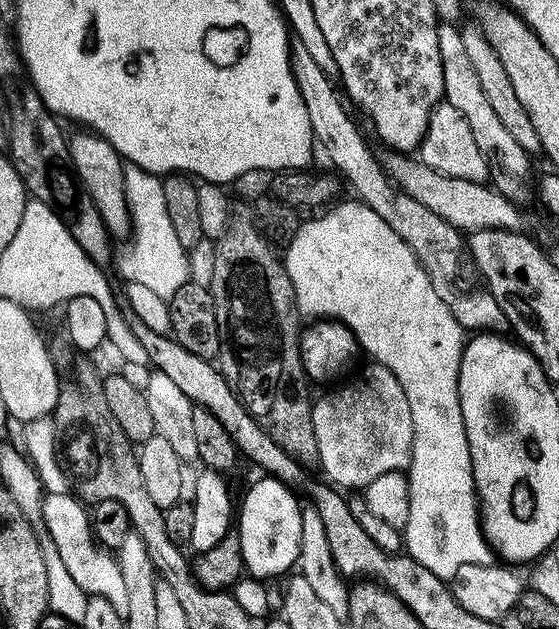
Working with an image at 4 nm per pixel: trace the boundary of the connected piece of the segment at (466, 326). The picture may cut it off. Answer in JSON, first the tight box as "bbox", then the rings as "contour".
{"bbox":[291,42,505,332],"contour":[[[298,42],[292,45],[291,67],[294,79],[297,80],[298,92],[301,93],[309,115],[311,137],[317,143],[318,149],[320,146],[327,153],[328,160],[336,166],[334,169],[342,175],[345,182],[347,177],[348,184],[355,189],[354,197],[373,208],[373,212],[377,212],[377,216],[381,216],[381,220],[385,220],[385,224],[389,224],[389,228],[393,228],[393,232],[397,232],[397,236],[401,236],[405,244],[409,244],[413,256],[417,256],[421,268],[425,268],[429,284],[433,284],[433,292],[437,292],[445,308],[453,312],[453,320],[457,320],[457,324],[467,332],[487,332],[492,328],[499,328],[499,325],[502,327],[505,322],[503,310],[490,290],[477,281],[469,265],[464,235],[456,230],[453,224],[441,220],[437,212],[429,212],[425,204],[419,203],[391,181],[391,175],[381,162],[375,160],[358,126],[349,119],[335,92],[336,85],[332,79],[324,75],[321,68],[310,58],[305,46]]]}

